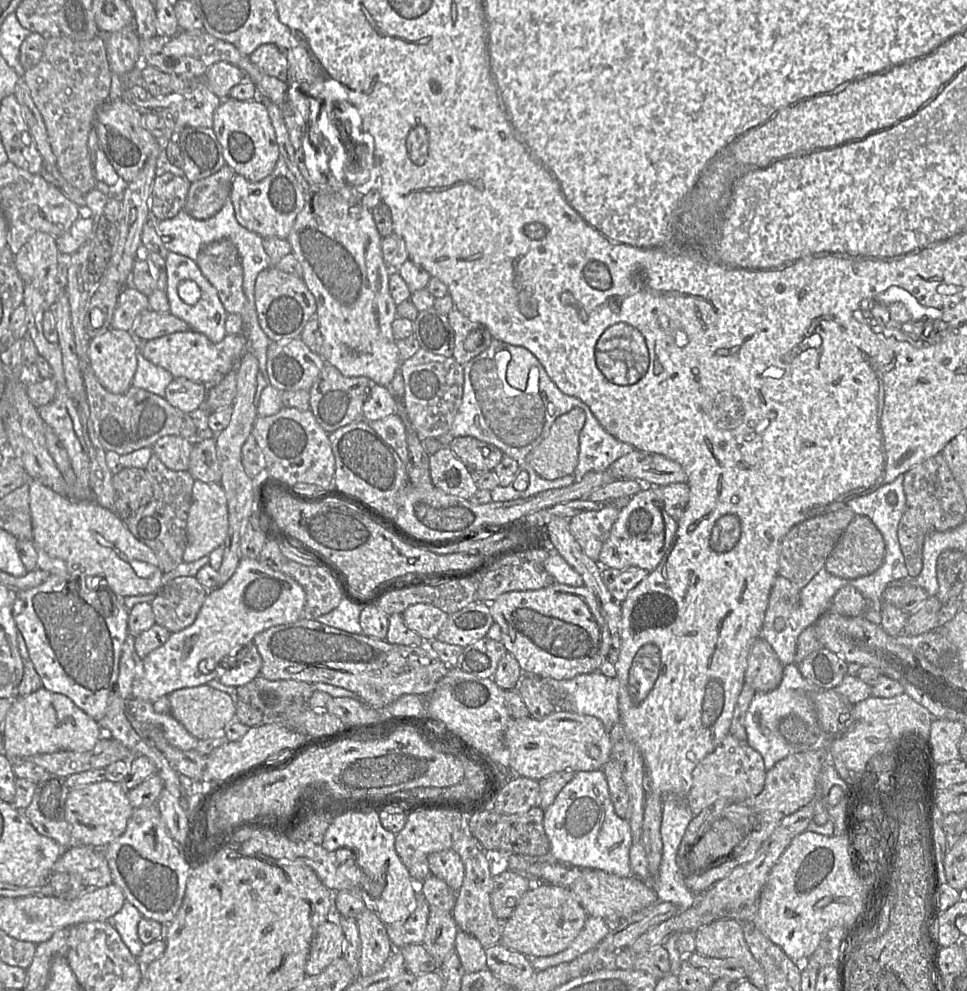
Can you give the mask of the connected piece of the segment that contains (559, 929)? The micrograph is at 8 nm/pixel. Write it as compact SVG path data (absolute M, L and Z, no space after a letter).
M533 883L513 914L503 922L501 943L527 957L551 956L565 950L583 929L588 914L568 888Z

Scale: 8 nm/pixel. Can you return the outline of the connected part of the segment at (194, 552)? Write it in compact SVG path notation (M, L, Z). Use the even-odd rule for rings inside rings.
M195 480L192 488L192 503L187 518L187 543L182 562L194 562L208 556L214 549L223 546L228 533L228 510L225 492L219 483Z

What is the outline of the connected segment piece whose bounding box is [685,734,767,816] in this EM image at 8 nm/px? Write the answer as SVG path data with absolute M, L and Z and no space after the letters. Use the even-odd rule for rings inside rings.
M728 734L693 770L692 785L685 797L686 803L696 816L719 799L746 800L755 797L764 788L766 773L761 754L747 742Z

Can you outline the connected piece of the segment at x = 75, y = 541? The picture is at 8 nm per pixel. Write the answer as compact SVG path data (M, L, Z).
M29 481L29 496L30 496L30 510L32 516L33 539L37 549L44 550L49 556L62 559L67 566L68 573L72 576L84 577L85 586L88 584L87 577L102 577L106 582L108 588L116 595L122 597L140 596L151 593L158 593L162 588L162 567L154 552L144 543L137 540L133 534L127 529L124 521L115 513L114 510L108 510L98 505L93 500L77 500L68 497L65 494L58 494L49 487L41 484L38 481Z

